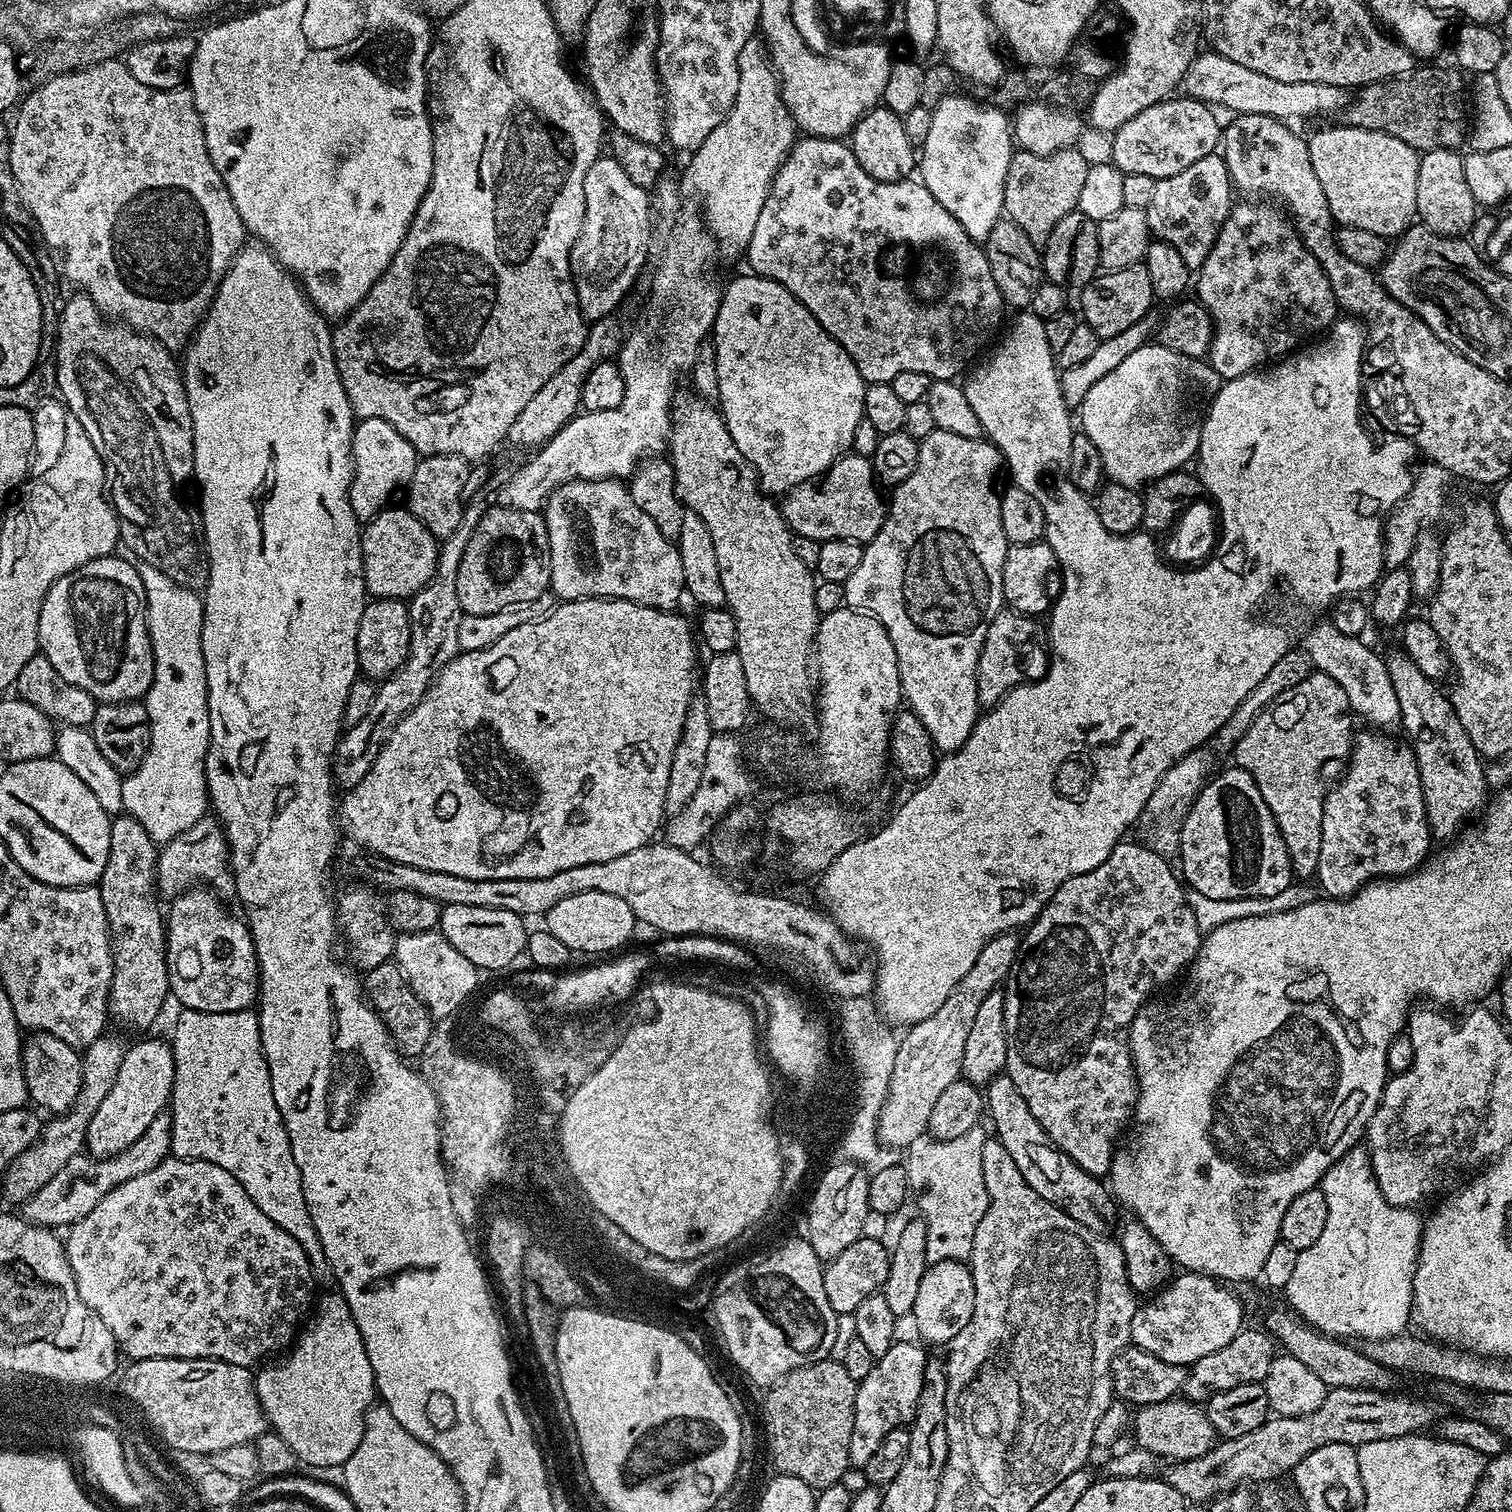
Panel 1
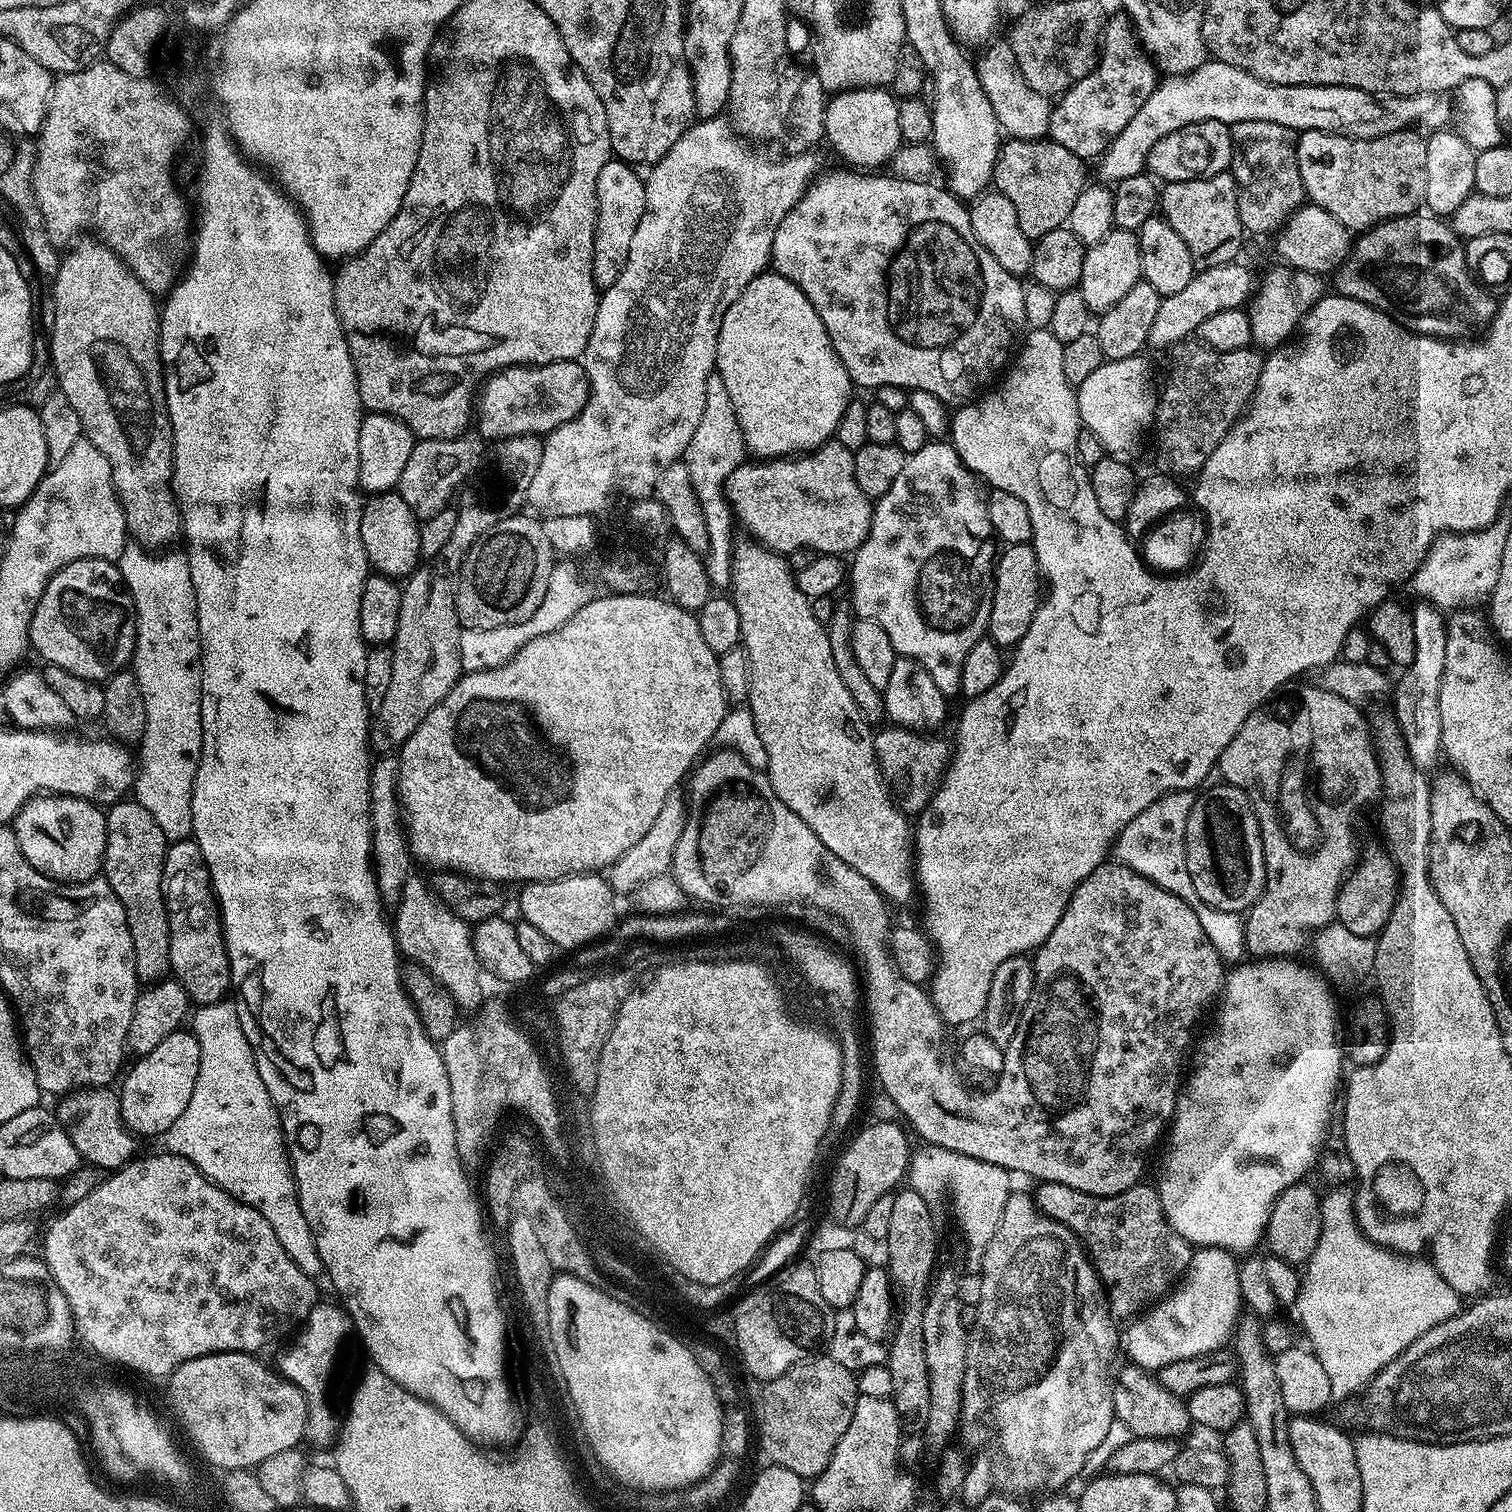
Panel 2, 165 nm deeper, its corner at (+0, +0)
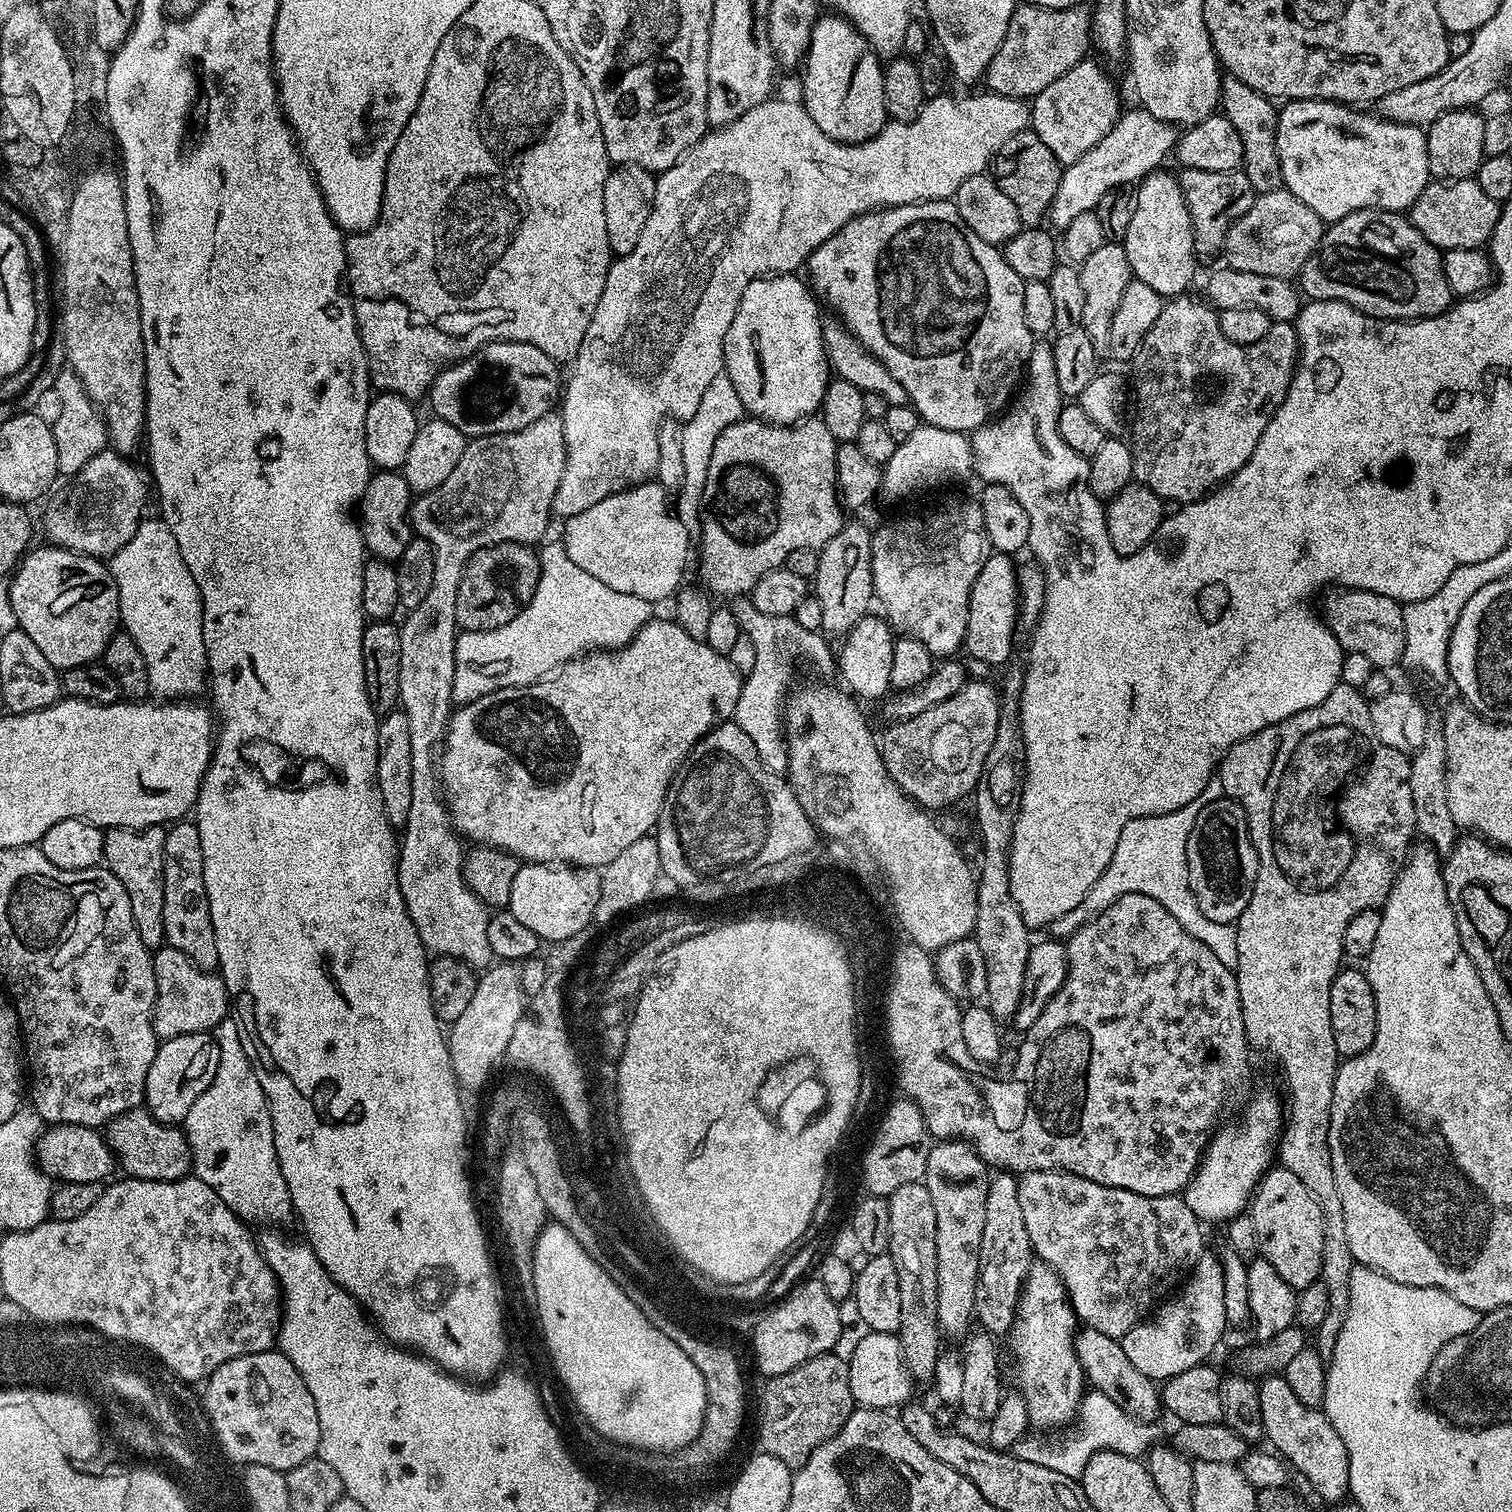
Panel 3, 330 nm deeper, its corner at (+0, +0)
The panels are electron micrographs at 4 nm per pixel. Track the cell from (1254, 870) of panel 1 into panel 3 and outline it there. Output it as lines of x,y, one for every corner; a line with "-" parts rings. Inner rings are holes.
1209,800
1202,806
1186,842
1186,862
1190,890
1198,902
1198,910
1210,922
1235,925
1242,910
1246,910
1246,902
1250,902
1250,894
1254,894
1260,865
1244,812
1235,800

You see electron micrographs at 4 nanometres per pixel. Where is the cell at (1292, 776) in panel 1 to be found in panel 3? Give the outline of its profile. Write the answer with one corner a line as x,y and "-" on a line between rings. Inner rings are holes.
1337,684
1334,690
1330,690
1330,698
1326,698
1326,702
1318,702
1318,706
1310,706
1310,710
1302,710
1298,714
1294,714
1290,718
1286,718
1282,722
1278,722
1274,726
1266,726
1262,730
1258,730
1258,734
1253,736
1247,736
1242,742
1238,742
1231,750
1229,750
1223,760
1220,761
1218,765
1218,778
1222,782
1224,787
1224,796
1229,800
1235,800
1239,804
1240,809
1244,812
1244,817
1248,823
1248,833
1252,839
1252,845
1254,850
1258,854
1258,878
1254,882
1254,894
1250,894
1250,902
1246,902
1246,910
1242,910
1242,914
1235,922
1236,929
1236,945
1238,946
1238,966
1235,968
1236,981
1238,982
1238,998
1242,1002
1242,1022
1244,1023
1244,1029
1246,1030
1246,1038
1248,1039
1249,1049
1255,1050
1256,1048
1260,1052
1265,1052
1274,1063
1280,1067
1280,1076
1284,1079
1284,1092
1283,1095
1286,1097
1286,1111
1282,1116
1282,1127
1280,1129
1280,1138
1278,1141
1278,1164
1279,1167
1286,1168
1290,1170
1292,1174
1297,1175
1303,1183
1305,1183
1306,1188
1314,1194
1316,1201
1319,1203
1319,1208
1322,1210
1322,1220
1323,1220
1323,1244
1322,1244
1322,1270
1320,1271
1320,1277
1323,1284
1326,1286
1327,1298
1330,1303
1327,1307
1326,1317
1322,1320
1319,1327
1316,1329
1314,1336
1316,1336
1316,1344
1314,1343
1314,1350
1319,1354
1324,1361
1328,1361
1333,1357
1334,1345
1338,1338
1338,1331
1342,1328
1342,1322
1345,1321
1346,1310
1349,1308
1349,1276
1352,1273
1352,1269
1355,1267
1355,1260
1350,1254
1350,1242
1347,1241
1346,1233
1346,1218
1343,1217
1343,1207
1342,1198
1339,1197
1337,1190
1337,1183
1334,1180
1334,1170
1333,1163
1330,1162
1330,1138
1328,1137
1328,1131
1330,1130
1330,1110
1332,1109
1332,1099
1334,1098
1334,1078
1336,1077
1336,1070
1338,1065
1341,1063
1342,1057
1336,1052
1334,1044
1334,1031
1331,1030
1331,1020
1330,1020
1330,990
1331,984
1334,982
1336,975
1340,972
1342,968
1342,963
1345,959
1344,955
1344,935
1346,934
1346,926
1350,926
1350,918
1354,918
1358,914
1362,914
1366,910
1371,908
1380,910
1383,909
1384,903
1386,902
1390,890
1394,886
1397,874
1400,873
1401,868
1404,867
1410,849
1414,844
1414,837
1417,835
1416,830
1416,815
1414,814
1414,798
1410,798
1410,760
1407,755
1398,750
1394,750
1390,746
1386,746
1379,738
1374,734
1374,722
1370,722
1370,710
1368,709
1369,701
1365,699
1364,694
1359,688
1351,688
1345,684

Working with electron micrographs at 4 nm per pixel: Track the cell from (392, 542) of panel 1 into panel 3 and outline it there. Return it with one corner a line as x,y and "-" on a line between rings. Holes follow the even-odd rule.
376,470
358,505
358,523
364,539
364,547
375,559
397,561
414,538
409,512
414,499
412,488
406,482
403,471

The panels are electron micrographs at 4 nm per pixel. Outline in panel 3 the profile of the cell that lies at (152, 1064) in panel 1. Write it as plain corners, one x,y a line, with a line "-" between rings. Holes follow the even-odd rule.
191,1032
163,1041
146,1074
143,1107
158,1122
179,1125
190,1114
190,1106
198,1102
198,1094
214,1080
214,1070
218,1070
218,1046
212,1032

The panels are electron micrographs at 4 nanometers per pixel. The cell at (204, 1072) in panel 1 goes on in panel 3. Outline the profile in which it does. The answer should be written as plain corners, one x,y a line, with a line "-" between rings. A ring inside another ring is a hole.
225,1018
221,1024
214,1030
216,1045
218,1046
218,1070
214,1070
214,1080
210,1082
210,1086
206,1086
206,1090
202,1090
202,1094
198,1094
198,1102
194,1102
194,1106
190,1106
190,1114
186,1114
186,1118
182,1121
184,1136
188,1139
188,1145
192,1151
192,1172
199,1180
206,1182
206,1186
210,1186
210,1190
214,1190
214,1194
218,1194
218,1198
222,1198
222,1202
226,1202
226,1206
230,1206
230,1210
234,1210
234,1214
245,1222
253,1222
264,1224
260,1226
284,1226
280,1224
293,1223
294,1213
292,1211
292,1199
290,1198
290,1190
286,1178
282,1178
282,1170
276,1161
276,1151
274,1150
274,1126
272,1125
272,1115
270,1114
270,1106
266,1094
262,1090
262,1082
258,1082
258,1074
254,1074
254,1066
250,1062
250,1058
246,1058
246,1046
242,1046
242,1038
240,1037
240,1025
235,1019

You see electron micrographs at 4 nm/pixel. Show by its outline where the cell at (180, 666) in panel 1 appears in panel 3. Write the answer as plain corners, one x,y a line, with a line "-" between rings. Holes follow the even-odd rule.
162,518
156,520
141,519
138,530
134,530
134,538
122,546
110,558
112,577
118,586
118,602
120,603
120,624
134,642
138,642
138,650
142,650
142,658
146,658
146,674
148,686
160,698
196,698
200,691
205,691
208,676
208,651
202,638
202,598
198,582
194,582
194,574
182,562
182,550
178,550
178,542
174,534
170,534
170,526

